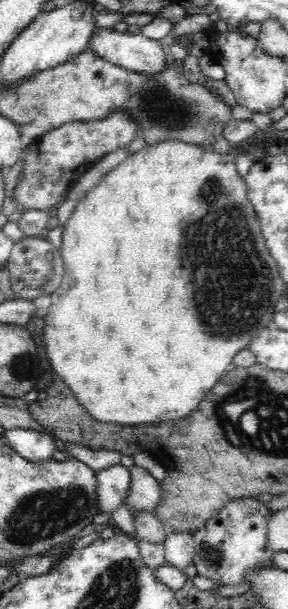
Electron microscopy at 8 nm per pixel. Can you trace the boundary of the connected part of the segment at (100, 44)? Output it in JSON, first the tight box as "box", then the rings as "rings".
{"box":[87,27,167,75],"rings":[[[110,27],[94,28],[87,46],[103,60],[132,73],[154,75],[167,68],[166,48],[142,33],[120,32]]]}

